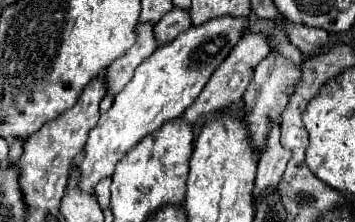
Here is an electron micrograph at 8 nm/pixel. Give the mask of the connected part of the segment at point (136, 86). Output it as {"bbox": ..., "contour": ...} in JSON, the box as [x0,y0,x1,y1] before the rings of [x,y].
{"bbox":[79,16,245,192],"contour":[[[217,16],[213,20],[207,20],[199,26],[191,26],[187,32],[181,32],[175,40],[159,46],[133,74],[133,78],[129,80],[129,84],[115,96],[113,106],[101,114],[97,126],[89,132],[89,140],[85,144],[85,154],[79,160],[79,168],[83,172],[81,176],[81,190],[91,192],[95,188],[95,184],[105,178],[105,176],[113,176],[115,164],[121,160],[121,156],[125,156],[125,152],[129,152],[143,136],[147,136],[149,132],[155,132],[157,128],[161,128],[165,122],[171,122],[175,118],[179,118],[187,106],[191,106],[195,102],[195,98],[199,96],[199,92],[203,90],[203,84],[211,78],[211,74],[215,72],[215,68],[229,56],[231,48],[241,40],[245,18],[237,18],[237,16]]]}

